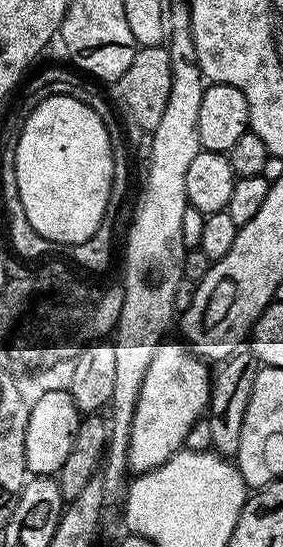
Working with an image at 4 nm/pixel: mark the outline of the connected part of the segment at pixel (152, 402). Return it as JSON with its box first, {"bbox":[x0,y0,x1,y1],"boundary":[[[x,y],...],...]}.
{"bbox":[128,342,213,473],"boundary":[[[183,342],[158,344],[150,369],[146,369],[146,377],[142,377],[138,405],[134,405],[128,446],[128,466],[133,472],[143,473],[161,467],[184,447],[191,427],[205,418],[213,381],[208,368],[209,364]]]}

